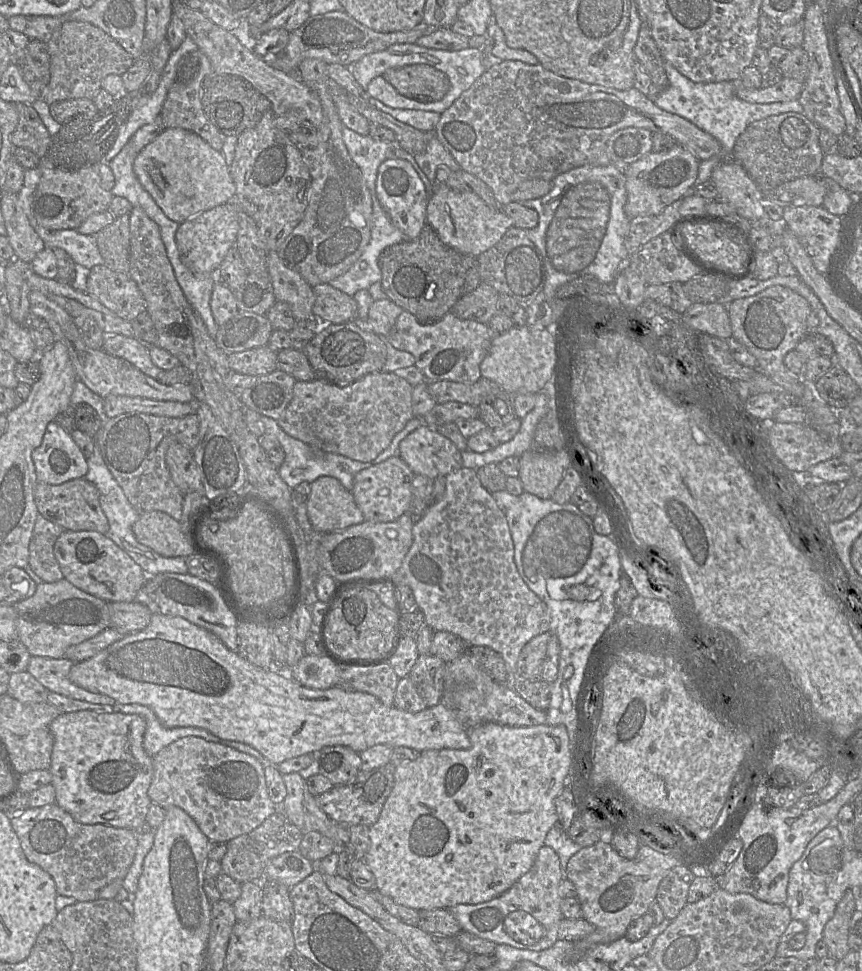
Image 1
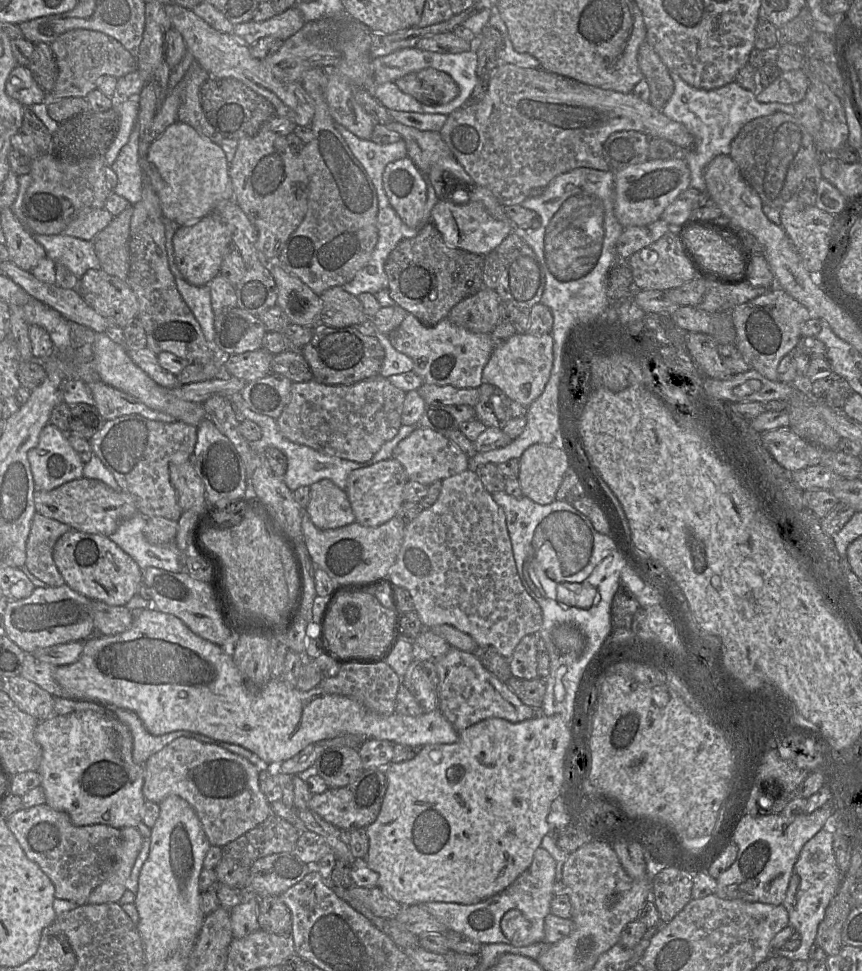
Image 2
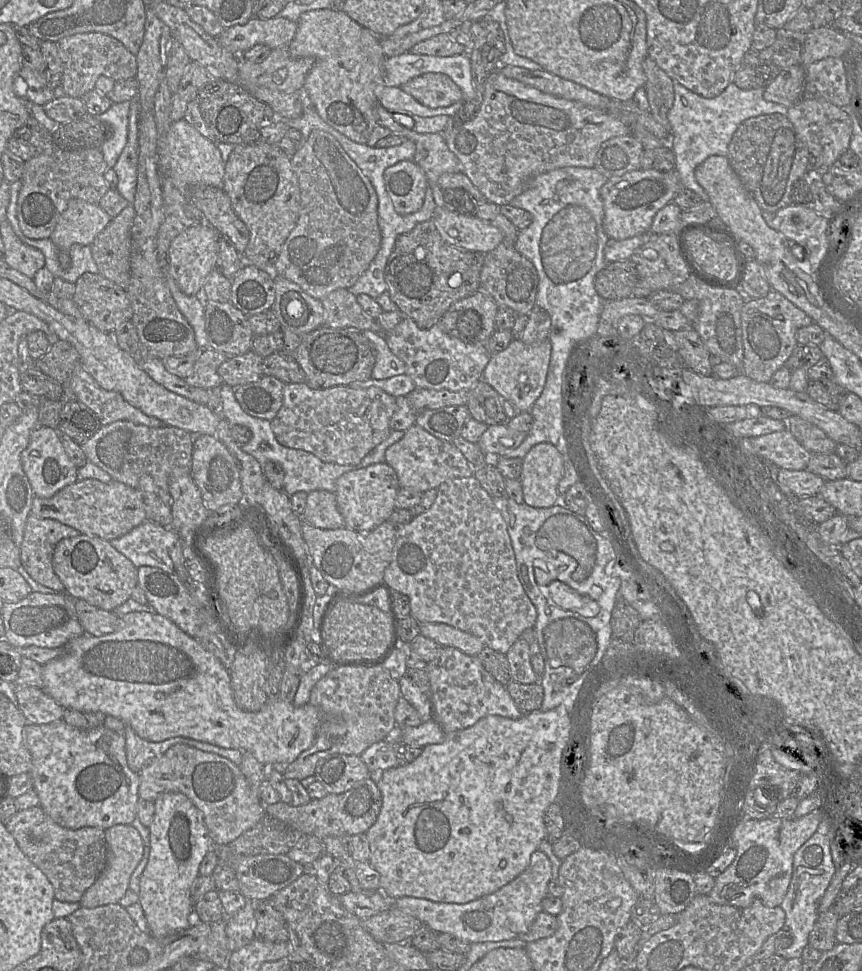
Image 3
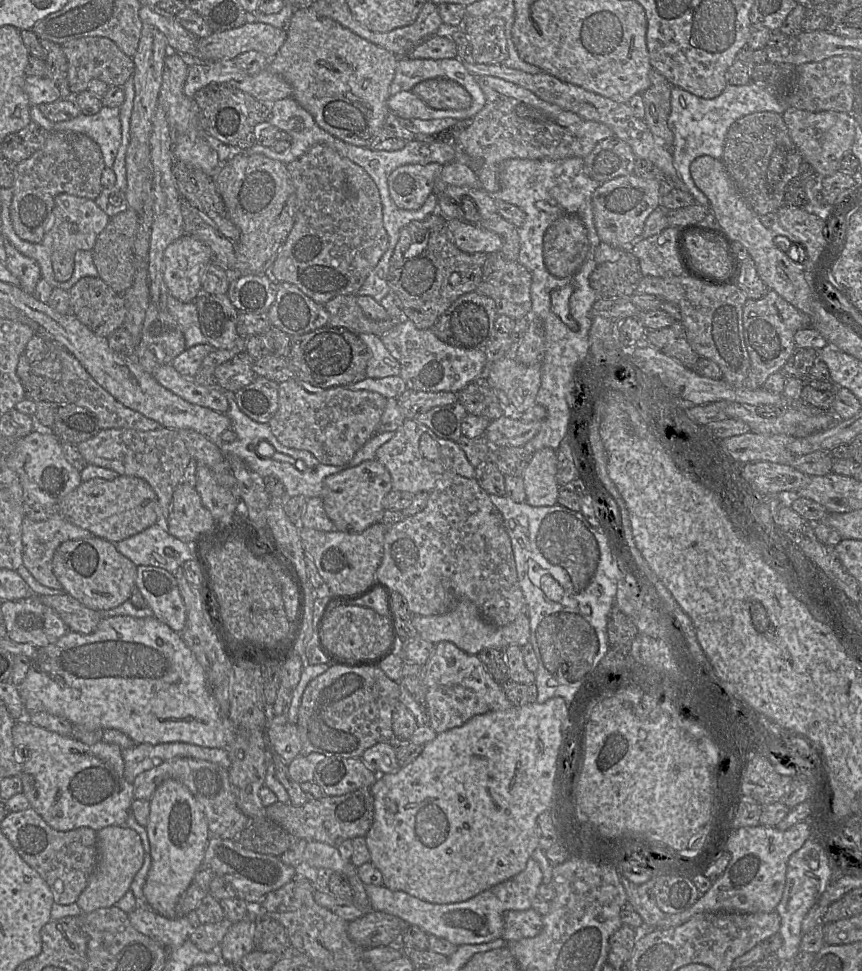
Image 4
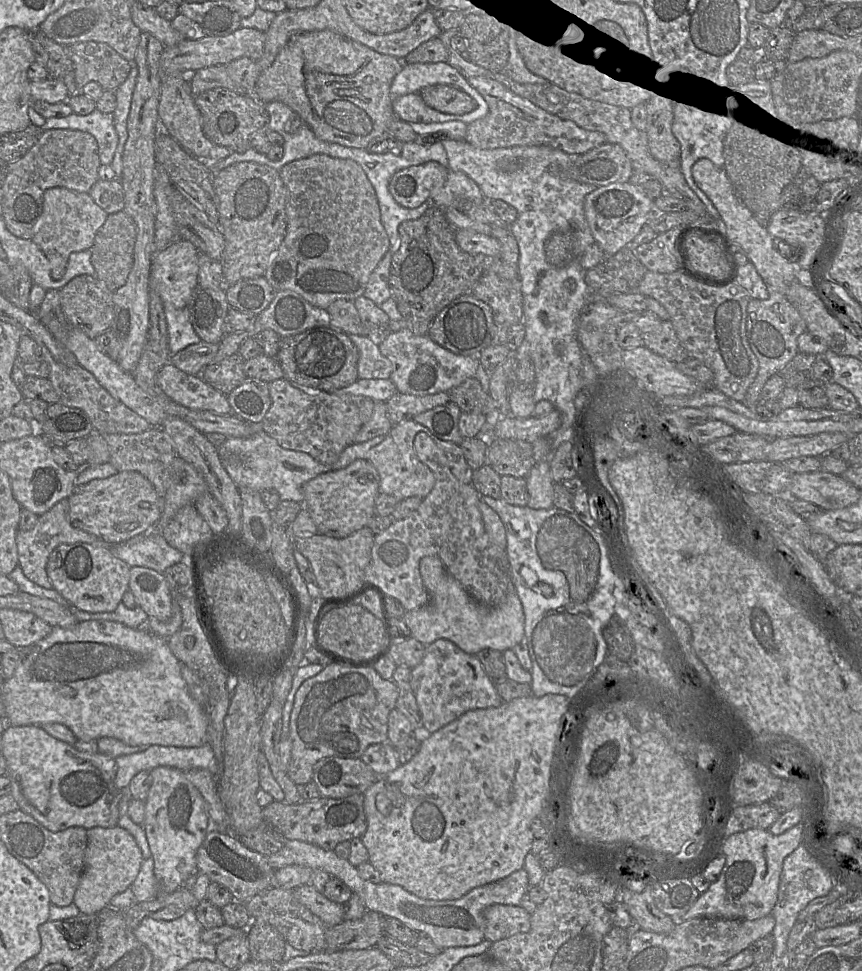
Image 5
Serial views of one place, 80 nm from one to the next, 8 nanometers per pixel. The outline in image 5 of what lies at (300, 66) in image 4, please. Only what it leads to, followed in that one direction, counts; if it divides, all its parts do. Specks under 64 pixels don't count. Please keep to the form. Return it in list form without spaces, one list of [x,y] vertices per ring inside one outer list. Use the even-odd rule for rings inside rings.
[[[329,30],[301,32],[293,35],[273,63],[262,71],[254,92],[263,104],[280,101],[295,111],[323,141],[346,147],[366,149],[376,137],[388,130],[395,118],[390,87],[404,62]]]

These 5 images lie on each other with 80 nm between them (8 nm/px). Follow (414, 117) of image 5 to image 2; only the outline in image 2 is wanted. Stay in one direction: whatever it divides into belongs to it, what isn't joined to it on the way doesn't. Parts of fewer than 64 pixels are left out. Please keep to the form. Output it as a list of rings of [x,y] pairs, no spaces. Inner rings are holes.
[[[394,82],[377,85],[373,96],[387,109],[397,111],[444,114],[448,116],[451,112],[461,107],[461,101],[456,99],[452,104],[444,108],[429,109],[427,105],[419,104],[415,98],[403,93]]]

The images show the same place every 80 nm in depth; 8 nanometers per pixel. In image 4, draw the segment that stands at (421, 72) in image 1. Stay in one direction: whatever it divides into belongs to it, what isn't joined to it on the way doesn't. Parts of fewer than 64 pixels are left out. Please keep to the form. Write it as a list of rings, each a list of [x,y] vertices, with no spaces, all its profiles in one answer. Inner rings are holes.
[[[446,78],[424,80],[416,84],[411,92],[436,110],[464,110],[472,103],[466,89]]]

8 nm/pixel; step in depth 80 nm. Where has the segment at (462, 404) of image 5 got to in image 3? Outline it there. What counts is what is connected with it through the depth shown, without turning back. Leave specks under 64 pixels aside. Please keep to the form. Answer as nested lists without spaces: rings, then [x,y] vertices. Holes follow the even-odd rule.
[[[482,378],[468,391],[466,406],[471,418],[488,426],[508,421],[503,408],[505,399]]]

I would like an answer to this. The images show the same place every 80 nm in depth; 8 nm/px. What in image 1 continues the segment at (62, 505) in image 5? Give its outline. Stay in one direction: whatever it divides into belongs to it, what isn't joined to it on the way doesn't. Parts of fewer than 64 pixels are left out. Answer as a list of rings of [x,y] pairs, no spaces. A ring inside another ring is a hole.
[[[38,515],[29,544],[29,566],[45,583],[64,578],[54,554],[54,545],[64,531],[61,526]]]

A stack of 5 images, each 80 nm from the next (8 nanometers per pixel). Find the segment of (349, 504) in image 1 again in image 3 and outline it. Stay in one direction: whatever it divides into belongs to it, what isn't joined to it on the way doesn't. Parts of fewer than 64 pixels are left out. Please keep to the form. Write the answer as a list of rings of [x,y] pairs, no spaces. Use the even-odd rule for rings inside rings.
[[[325,490],[308,493],[303,522],[325,530],[345,528],[344,519],[337,507],[336,494]]]

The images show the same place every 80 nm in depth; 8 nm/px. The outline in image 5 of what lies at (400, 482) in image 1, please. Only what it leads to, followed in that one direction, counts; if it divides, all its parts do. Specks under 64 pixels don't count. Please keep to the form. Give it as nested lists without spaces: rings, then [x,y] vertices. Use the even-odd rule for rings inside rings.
[[[357,459],[347,467],[323,473],[302,486],[304,500],[302,506],[307,509],[314,521],[318,533],[333,538],[346,538],[356,531],[367,527],[375,515],[375,500],[380,494],[380,477],[376,468],[367,459]]]

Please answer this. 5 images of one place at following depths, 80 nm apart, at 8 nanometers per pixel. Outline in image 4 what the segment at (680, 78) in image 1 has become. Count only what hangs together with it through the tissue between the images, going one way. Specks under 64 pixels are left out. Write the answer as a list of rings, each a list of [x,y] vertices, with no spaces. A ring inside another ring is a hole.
[[[752,81],[742,86],[727,84],[724,91],[713,99],[704,99],[677,86],[672,87],[671,111],[668,118],[668,127],[674,135],[671,153],[674,165],[696,203],[710,210],[708,198],[692,179],[690,173],[692,162],[703,155],[722,160],[726,135],[731,125],[738,119],[755,112],[784,114],[779,85],[757,85]]]

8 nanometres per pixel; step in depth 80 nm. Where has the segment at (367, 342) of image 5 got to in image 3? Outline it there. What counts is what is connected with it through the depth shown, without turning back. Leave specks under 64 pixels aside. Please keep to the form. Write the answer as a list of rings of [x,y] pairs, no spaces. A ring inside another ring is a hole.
[[[363,331],[363,333],[373,343],[377,351],[371,378],[383,380],[406,373],[405,363],[393,354],[383,334],[372,331]]]

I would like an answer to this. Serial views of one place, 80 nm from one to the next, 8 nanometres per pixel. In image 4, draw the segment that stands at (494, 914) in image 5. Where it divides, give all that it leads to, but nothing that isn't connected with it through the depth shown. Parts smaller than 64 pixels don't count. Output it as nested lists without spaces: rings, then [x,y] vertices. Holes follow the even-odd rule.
[[[530,908],[528,910],[508,910],[503,913],[502,937],[506,941],[533,938],[543,929],[543,916]]]

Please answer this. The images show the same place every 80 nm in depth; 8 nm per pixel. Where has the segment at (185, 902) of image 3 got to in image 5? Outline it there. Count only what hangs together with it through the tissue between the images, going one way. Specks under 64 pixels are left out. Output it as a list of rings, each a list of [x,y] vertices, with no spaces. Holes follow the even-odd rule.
[[[159,766],[150,770],[150,776],[151,786],[145,800],[142,826],[151,851],[160,895],[168,895],[183,887],[184,882],[197,871],[197,850],[212,829],[212,823],[203,797],[183,771]]]

